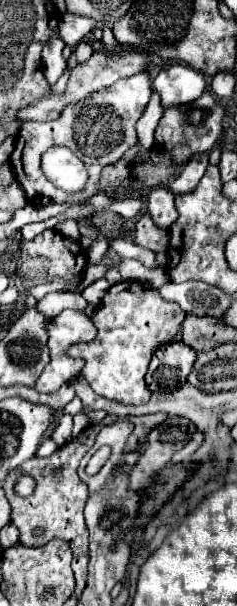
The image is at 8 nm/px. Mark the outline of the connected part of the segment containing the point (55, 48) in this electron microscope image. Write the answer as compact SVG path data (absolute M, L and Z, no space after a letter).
M53 35L49 45L43 47L43 75L49 85L55 85L57 79L67 69L67 61L63 57L63 39L59 35Z

